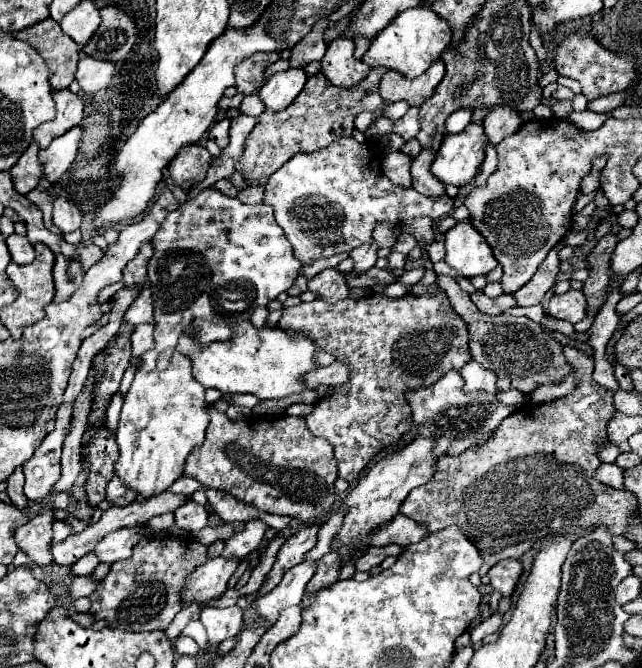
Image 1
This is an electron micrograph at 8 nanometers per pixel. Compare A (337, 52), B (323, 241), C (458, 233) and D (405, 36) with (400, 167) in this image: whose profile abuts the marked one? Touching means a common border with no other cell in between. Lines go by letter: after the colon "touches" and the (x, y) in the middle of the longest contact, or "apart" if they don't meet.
A: apart
B: touches (389, 178)
C: apart
D: apart

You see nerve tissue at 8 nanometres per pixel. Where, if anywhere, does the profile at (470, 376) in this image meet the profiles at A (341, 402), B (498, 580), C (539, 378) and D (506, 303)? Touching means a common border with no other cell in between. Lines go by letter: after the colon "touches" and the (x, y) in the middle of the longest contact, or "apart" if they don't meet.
A: touches (465, 364)
B: apart
C: touches (490, 370)
D: apart

